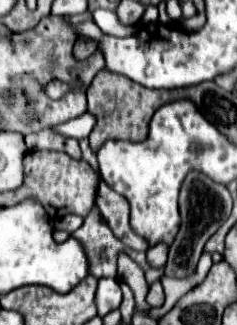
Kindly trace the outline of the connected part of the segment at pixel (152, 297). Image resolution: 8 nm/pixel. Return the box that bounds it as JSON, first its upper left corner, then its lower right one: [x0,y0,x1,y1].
[146,281,164,307]

